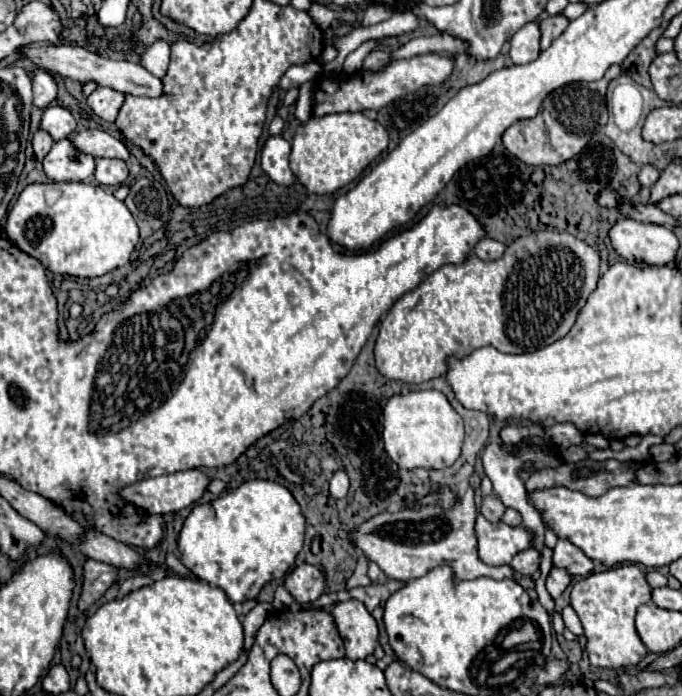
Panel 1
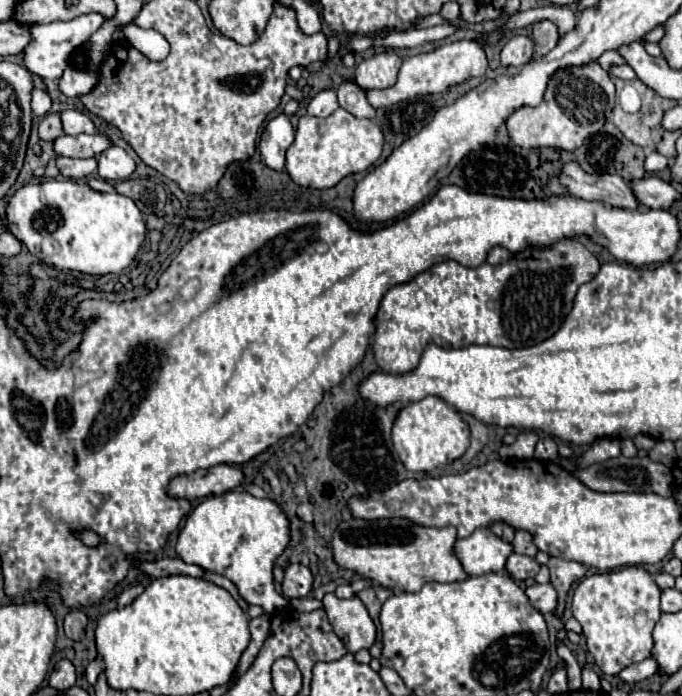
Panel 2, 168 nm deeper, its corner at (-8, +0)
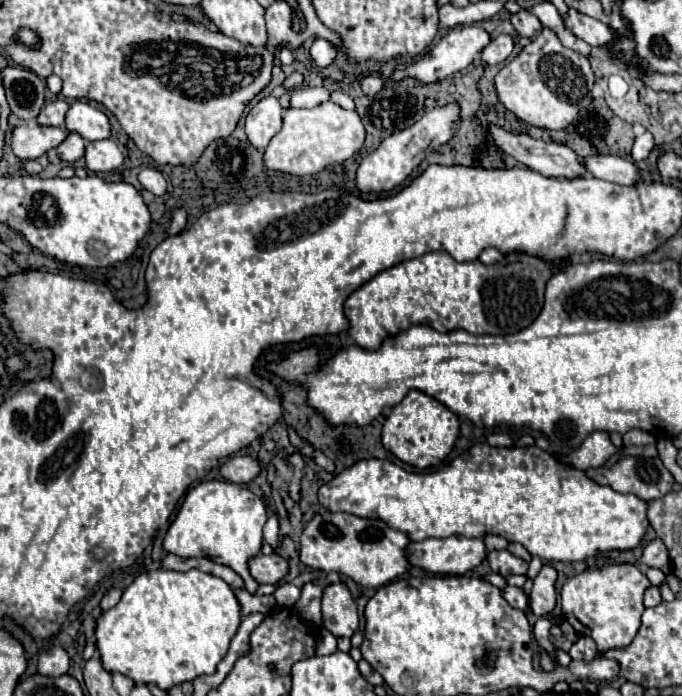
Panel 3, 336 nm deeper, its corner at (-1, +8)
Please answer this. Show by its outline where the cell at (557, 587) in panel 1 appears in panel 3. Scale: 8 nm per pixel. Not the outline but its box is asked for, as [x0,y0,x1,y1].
[501,587,527,611]

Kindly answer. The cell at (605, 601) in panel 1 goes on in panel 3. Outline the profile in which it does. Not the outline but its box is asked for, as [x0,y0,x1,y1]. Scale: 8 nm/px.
[561,563,649,655]

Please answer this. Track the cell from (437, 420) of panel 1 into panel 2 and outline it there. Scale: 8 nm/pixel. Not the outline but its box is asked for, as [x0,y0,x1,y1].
[392,395,470,471]

